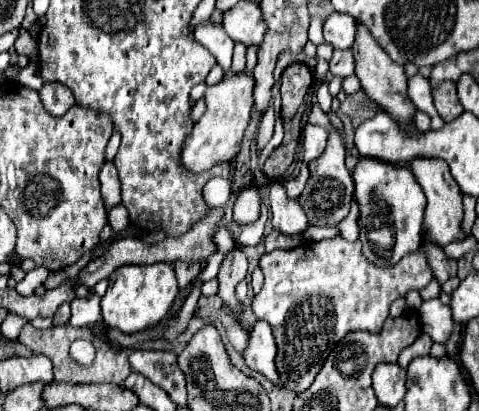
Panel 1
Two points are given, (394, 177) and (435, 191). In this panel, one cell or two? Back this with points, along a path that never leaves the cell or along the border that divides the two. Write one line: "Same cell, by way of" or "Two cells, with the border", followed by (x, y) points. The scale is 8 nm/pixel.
Two cells, with the border (409, 167), (414, 173), (418, 184), (422, 187), (427, 200), (423, 217), (424, 240)

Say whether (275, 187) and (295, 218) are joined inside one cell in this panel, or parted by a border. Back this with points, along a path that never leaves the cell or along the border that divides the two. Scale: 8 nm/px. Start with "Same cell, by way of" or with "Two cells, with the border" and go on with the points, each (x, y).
Same cell, by way of (288, 214)

